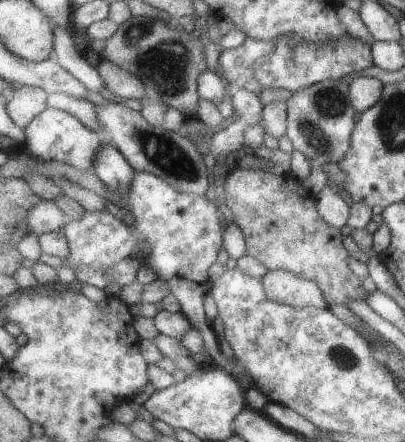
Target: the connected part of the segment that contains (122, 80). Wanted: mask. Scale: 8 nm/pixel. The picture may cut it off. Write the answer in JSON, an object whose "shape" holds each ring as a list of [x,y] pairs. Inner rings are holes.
{"shape":[[[101,57],[97,68],[104,78],[105,87],[111,97],[121,101],[126,99],[142,101],[147,97],[147,87],[137,75],[118,67],[104,57]]]}

